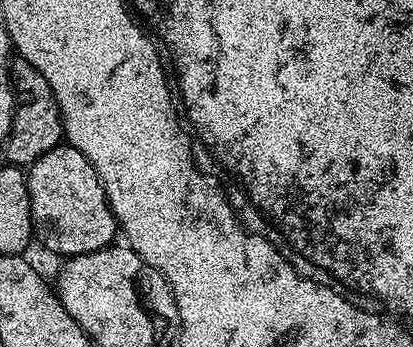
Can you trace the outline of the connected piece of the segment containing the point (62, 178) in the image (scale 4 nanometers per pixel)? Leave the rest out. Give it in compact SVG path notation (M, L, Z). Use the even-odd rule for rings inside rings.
M61 143L53 147L50 151L46 151L46 155L42 155L33 165L27 166L28 190L30 191L30 211L32 212L32 232L37 242L41 241L46 248L52 253L61 253L61 258L77 257L78 255L86 255L93 253L99 249L105 249L106 246L113 244L118 237L118 226L116 224L116 216L112 214L112 208L108 202L106 191L102 187L102 183L98 179L98 175L94 171L94 167L90 163L90 159L86 159L86 155L82 155L82 151L75 149L73 145Z

